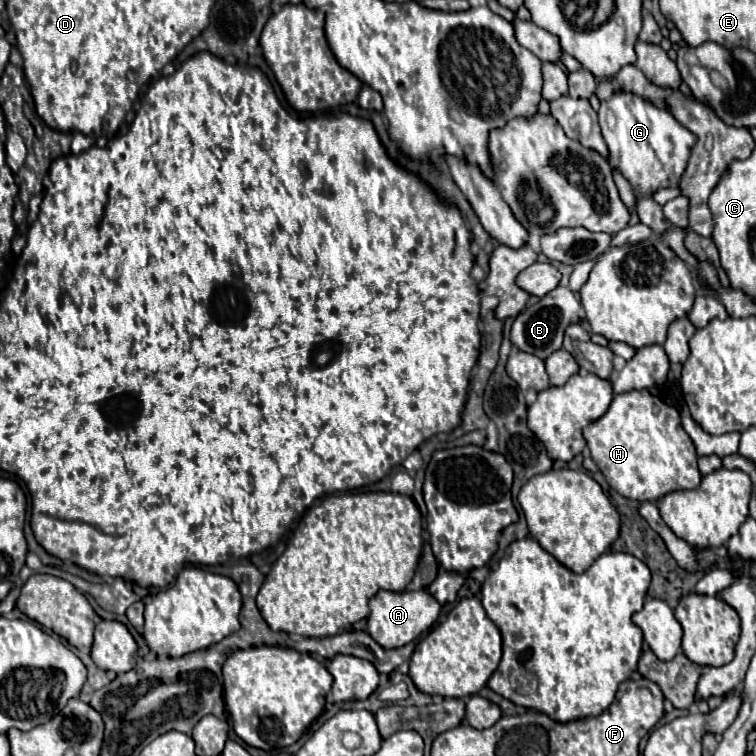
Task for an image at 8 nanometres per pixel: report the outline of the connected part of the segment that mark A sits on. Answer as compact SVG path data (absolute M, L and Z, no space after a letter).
M427 589L403 591L403 593L379 591L369 601L369 607L371 607L371 613L367 617L367 631L385 649L401 647L401 645L413 641L415 637L419 637L421 633L425 633L437 621L439 611L441 611L439 601Z

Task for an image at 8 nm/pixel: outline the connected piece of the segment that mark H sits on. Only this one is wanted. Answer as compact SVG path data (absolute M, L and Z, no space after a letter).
M633 389L615 395L607 413L587 425L583 435L607 483L627 499L657 501L671 491L695 489L701 483L695 445L683 431L679 411L667 389Z

